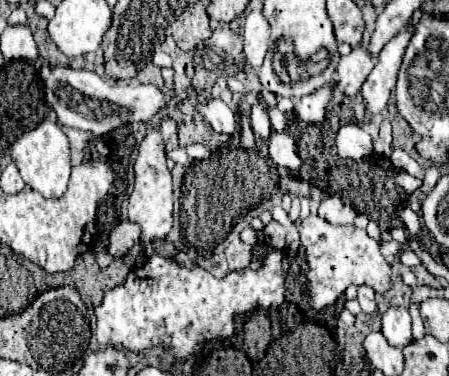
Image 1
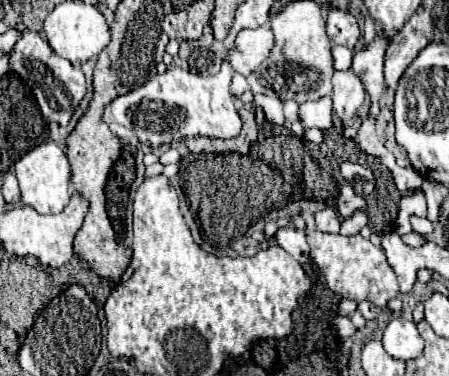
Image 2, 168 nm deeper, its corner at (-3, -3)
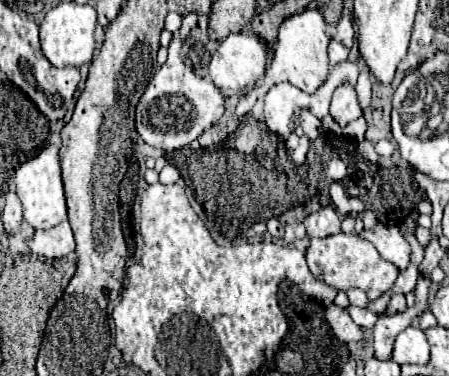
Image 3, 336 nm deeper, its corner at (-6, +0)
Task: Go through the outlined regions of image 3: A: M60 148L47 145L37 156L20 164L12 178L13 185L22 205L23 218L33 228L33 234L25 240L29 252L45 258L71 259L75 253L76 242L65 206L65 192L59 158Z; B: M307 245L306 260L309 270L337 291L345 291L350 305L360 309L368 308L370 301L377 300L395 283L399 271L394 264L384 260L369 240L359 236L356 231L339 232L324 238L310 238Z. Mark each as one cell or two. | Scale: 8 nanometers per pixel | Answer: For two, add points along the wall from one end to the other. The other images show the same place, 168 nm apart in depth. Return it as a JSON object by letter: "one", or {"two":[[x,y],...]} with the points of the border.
{"A":{"two":[[62,220],[52,227],[36,227],[33,229]]},"B":{"two":[[345,291],[349,287],[358,287],[369,301]]}}

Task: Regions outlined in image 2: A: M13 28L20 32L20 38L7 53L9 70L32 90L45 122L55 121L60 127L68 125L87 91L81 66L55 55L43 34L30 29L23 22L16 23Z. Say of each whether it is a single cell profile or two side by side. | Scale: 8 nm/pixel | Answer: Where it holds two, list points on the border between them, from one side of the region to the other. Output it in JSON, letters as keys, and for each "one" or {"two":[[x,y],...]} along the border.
{"A":"one"}

